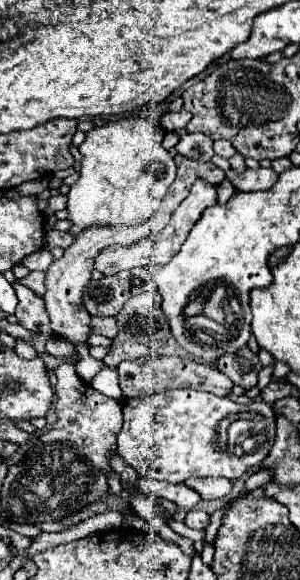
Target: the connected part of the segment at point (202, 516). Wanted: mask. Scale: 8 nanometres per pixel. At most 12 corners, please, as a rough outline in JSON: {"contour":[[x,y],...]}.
{"contour":[[197,509],[187,511],[185,525],[205,529],[209,515]]}

